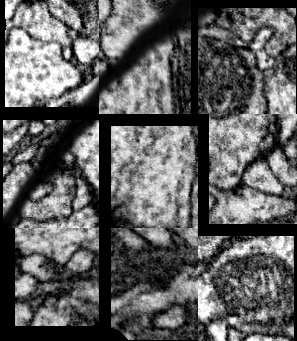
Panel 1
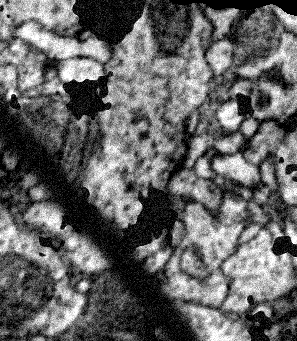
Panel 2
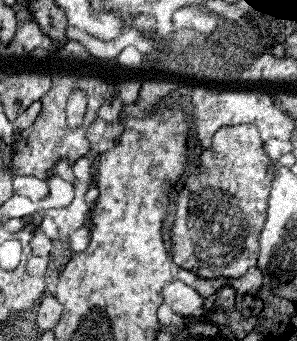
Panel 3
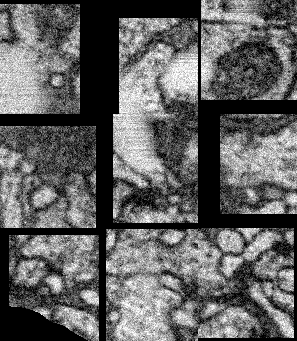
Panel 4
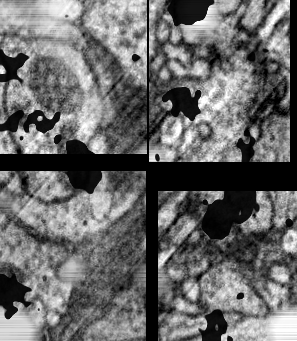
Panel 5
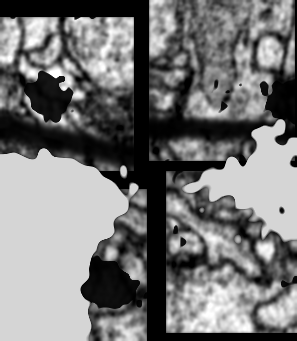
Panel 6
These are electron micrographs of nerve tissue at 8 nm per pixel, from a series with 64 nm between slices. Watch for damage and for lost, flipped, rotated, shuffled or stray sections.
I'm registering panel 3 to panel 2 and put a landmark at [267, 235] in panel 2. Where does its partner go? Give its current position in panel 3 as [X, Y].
[5, 114]

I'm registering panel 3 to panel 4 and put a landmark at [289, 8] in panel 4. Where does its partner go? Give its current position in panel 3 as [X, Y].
[274, 273]

